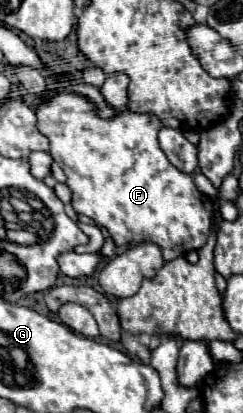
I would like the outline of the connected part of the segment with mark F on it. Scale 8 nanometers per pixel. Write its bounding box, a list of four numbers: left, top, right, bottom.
[36,85,214,261]

